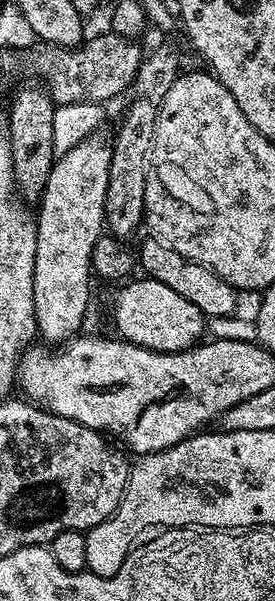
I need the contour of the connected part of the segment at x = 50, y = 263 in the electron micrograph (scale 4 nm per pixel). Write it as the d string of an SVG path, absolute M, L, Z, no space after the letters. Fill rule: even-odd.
M94 135L83 139L75 147L71 147L65 153L60 154L54 160L51 167L51 175L47 179L45 189L39 198L39 206L35 209L37 219L37 254L35 255L35 279L33 286L35 287L35 315L37 316L37 332L40 340L45 343L65 343L70 339L78 336L81 324L85 321L85 312L89 309L89 277L91 278L91 266L93 263L93 248L100 237L103 236L105 229L105 200L107 199L107 171L111 171L111 144L105 141L101 135Z

